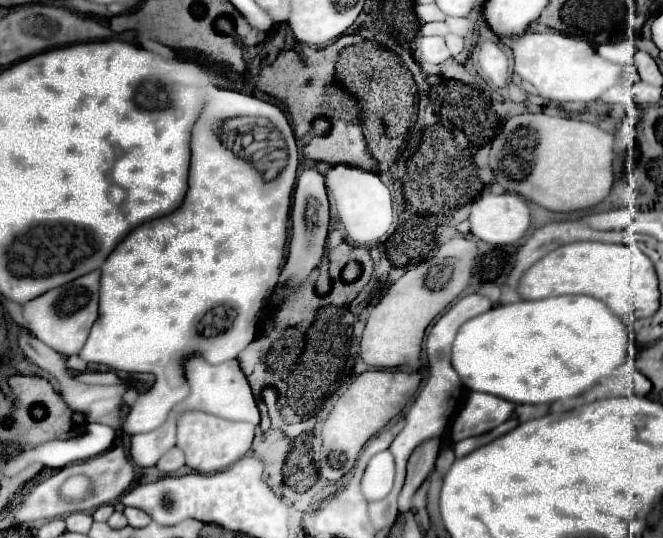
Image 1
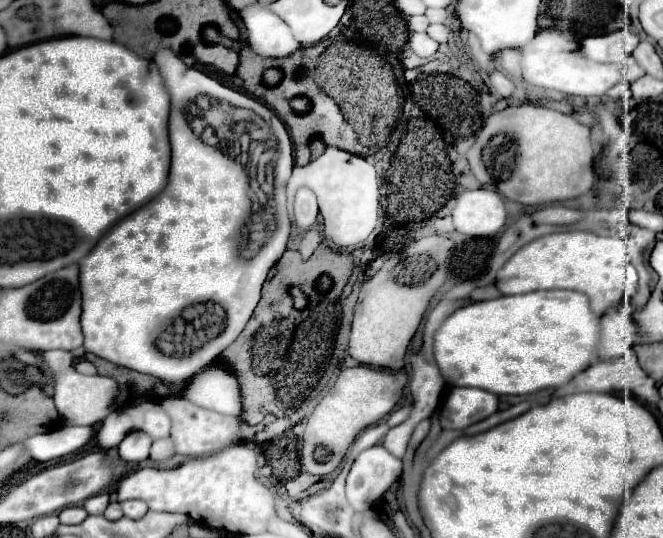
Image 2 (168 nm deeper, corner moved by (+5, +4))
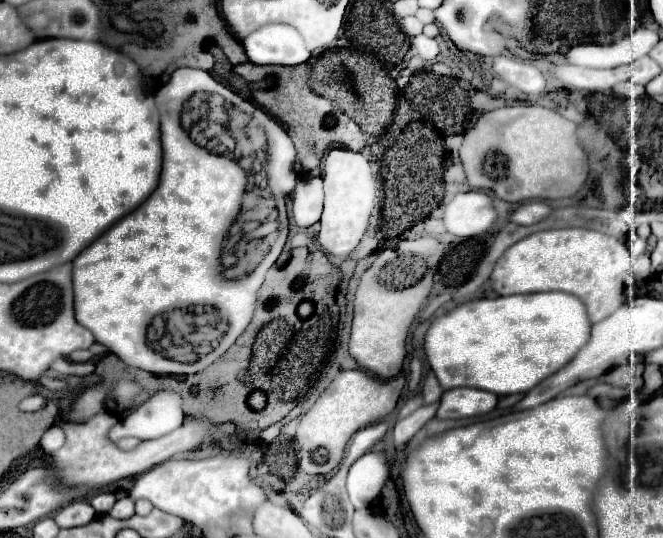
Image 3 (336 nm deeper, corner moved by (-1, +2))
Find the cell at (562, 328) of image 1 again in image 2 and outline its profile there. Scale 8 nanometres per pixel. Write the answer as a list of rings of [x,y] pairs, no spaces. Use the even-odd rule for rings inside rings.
[[[547,290],[495,300],[473,302],[455,310],[433,336],[435,362],[447,386],[475,386],[493,394],[531,394],[569,382],[595,358],[599,340],[599,318],[591,314],[585,294],[575,290]]]

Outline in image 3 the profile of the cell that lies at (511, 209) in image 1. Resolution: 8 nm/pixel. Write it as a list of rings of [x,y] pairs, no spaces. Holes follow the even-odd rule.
[[[465,192],[453,198],[443,220],[451,234],[473,238],[493,228],[497,220],[497,210],[491,196],[483,192]]]

